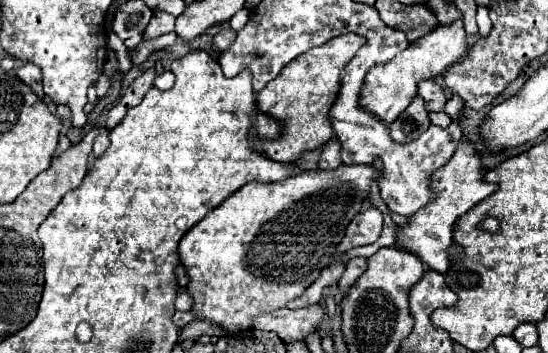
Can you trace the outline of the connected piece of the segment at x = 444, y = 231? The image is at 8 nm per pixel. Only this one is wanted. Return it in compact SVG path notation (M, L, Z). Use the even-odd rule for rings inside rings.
M461 139L451 161L445 167L437 169L433 175L433 189L437 191L435 199L425 207L425 211L421 209L417 215L409 219L407 225L401 227L397 247L403 247L419 255L427 267L445 273L450 267L445 249L453 243L453 223L461 215L465 215L471 207L475 207L479 201L483 201L485 197L497 191L497 183L487 183L483 177L485 177L485 169L483 169L481 155L475 151L471 141Z

